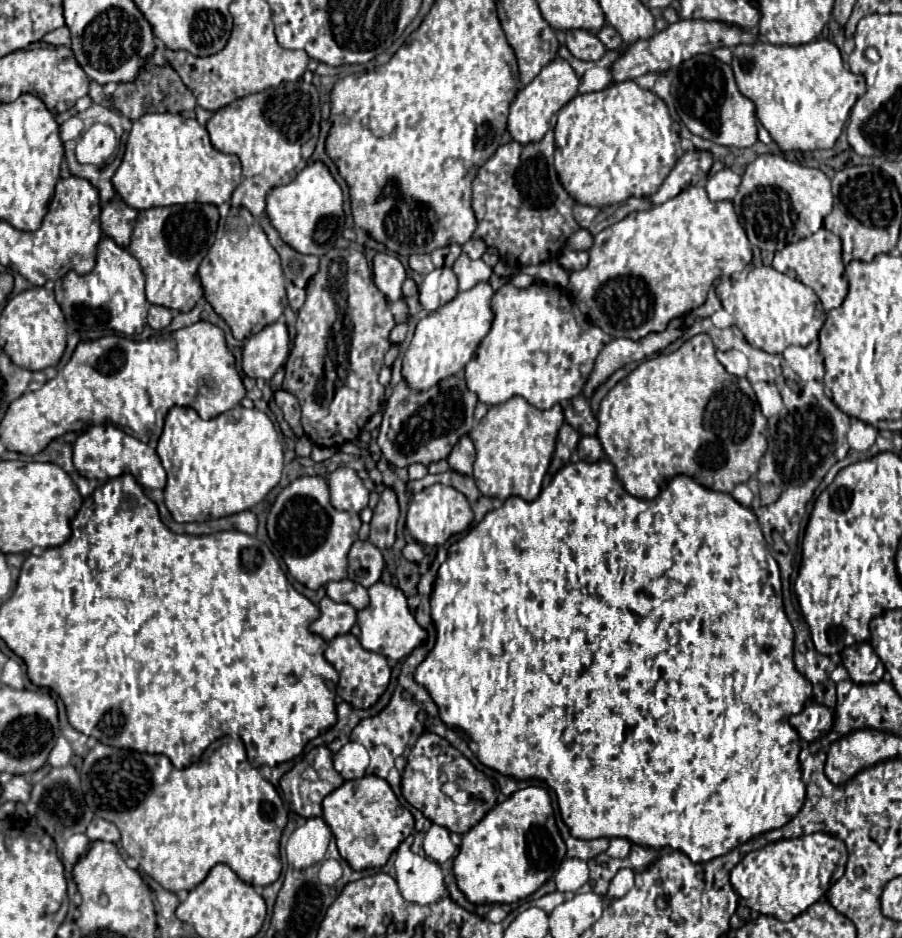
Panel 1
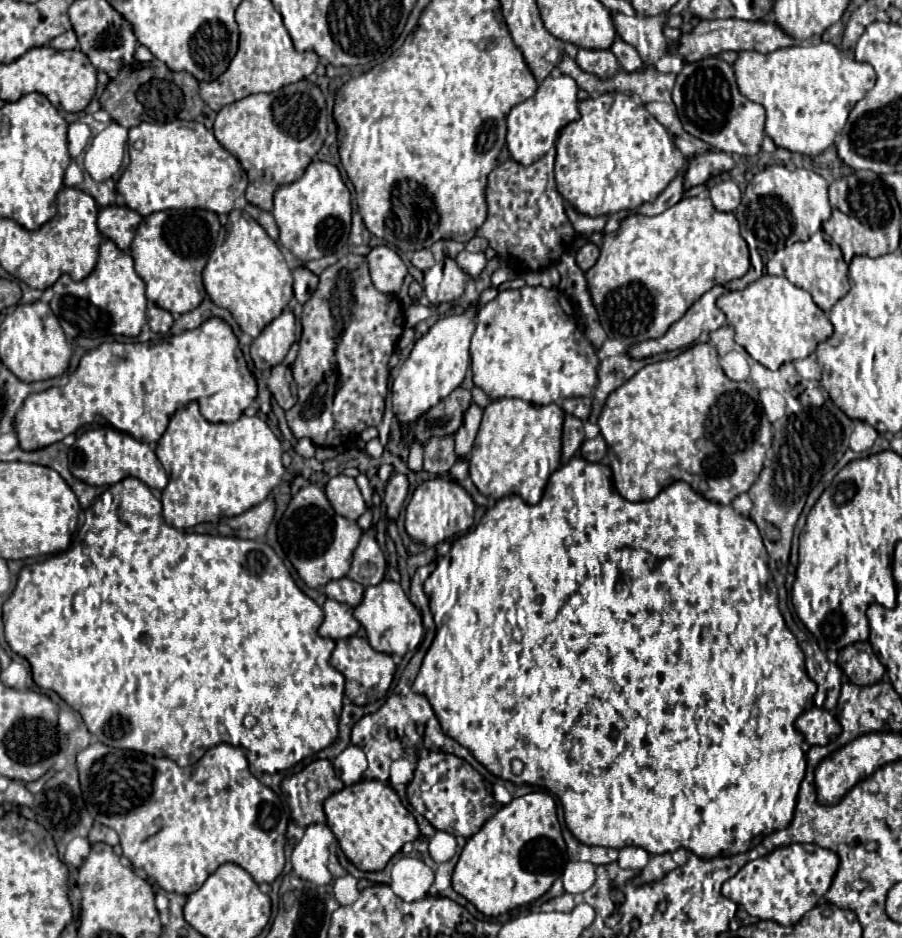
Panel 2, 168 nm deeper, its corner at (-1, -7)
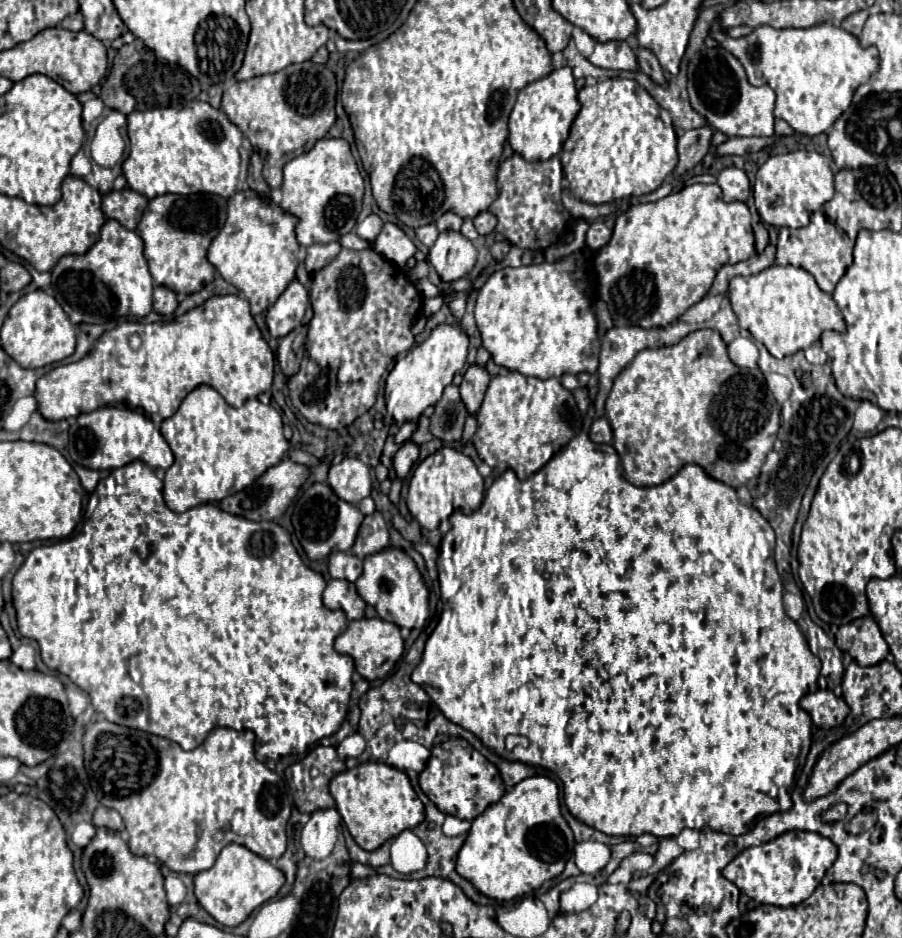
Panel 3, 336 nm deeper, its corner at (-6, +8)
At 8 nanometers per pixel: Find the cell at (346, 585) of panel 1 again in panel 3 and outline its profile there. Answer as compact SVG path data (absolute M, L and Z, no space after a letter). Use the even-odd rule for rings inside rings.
M344 551L344 553L330 553L330 559L328 559L328 571L334 579L346 579L346 581L356 581L362 573L362 561L350 553L350 551Z

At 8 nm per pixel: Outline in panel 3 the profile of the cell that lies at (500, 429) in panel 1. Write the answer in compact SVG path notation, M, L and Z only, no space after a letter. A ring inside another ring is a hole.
M516 371L492 377L476 417L478 429L472 441L480 459L492 469L514 469L522 481L540 471L582 429L576 401L556 377L524 377Z

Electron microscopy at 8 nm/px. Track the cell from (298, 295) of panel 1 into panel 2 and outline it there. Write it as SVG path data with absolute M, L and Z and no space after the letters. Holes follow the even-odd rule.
M295 268L293 280L295 280L295 282L293 282L295 298L297 298L299 304L305 304L305 302L311 298L311 294L315 292L319 278L317 278L315 274L311 274L309 270L305 270L305 268Z

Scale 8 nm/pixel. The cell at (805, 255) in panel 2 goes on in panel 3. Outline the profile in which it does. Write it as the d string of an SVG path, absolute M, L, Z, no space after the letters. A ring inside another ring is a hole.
M816 211L816 213L812 213L812 221L806 227L780 229L776 263L806 269L808 273L814 275L818 287L824 293L832 293L836 283L842 279L842 275L846 273L846 269L852 263L852 247L854 247L854 243L842 231L838 231L832 221L828 221L824 211Z

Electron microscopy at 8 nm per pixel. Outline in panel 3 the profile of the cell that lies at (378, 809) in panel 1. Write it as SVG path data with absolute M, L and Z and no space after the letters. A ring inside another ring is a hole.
M368 761L338 773L330 781L330 793L336 799L336 809L340 811L350 835L366 851L378 849L390 837L396 837L404 829L414 829L424 821L424 805L412 789L408 775L386 763Z

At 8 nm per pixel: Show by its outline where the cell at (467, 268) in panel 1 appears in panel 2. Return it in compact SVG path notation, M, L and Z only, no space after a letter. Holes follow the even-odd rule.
M463 250L463 252L455 258L455 262L459 264L459 268L463 268L463 272L465 272L469 278L477 280L477 278L481 276L483 268L485 268L485 254L483 254L483 252L471 254L471 252Z

